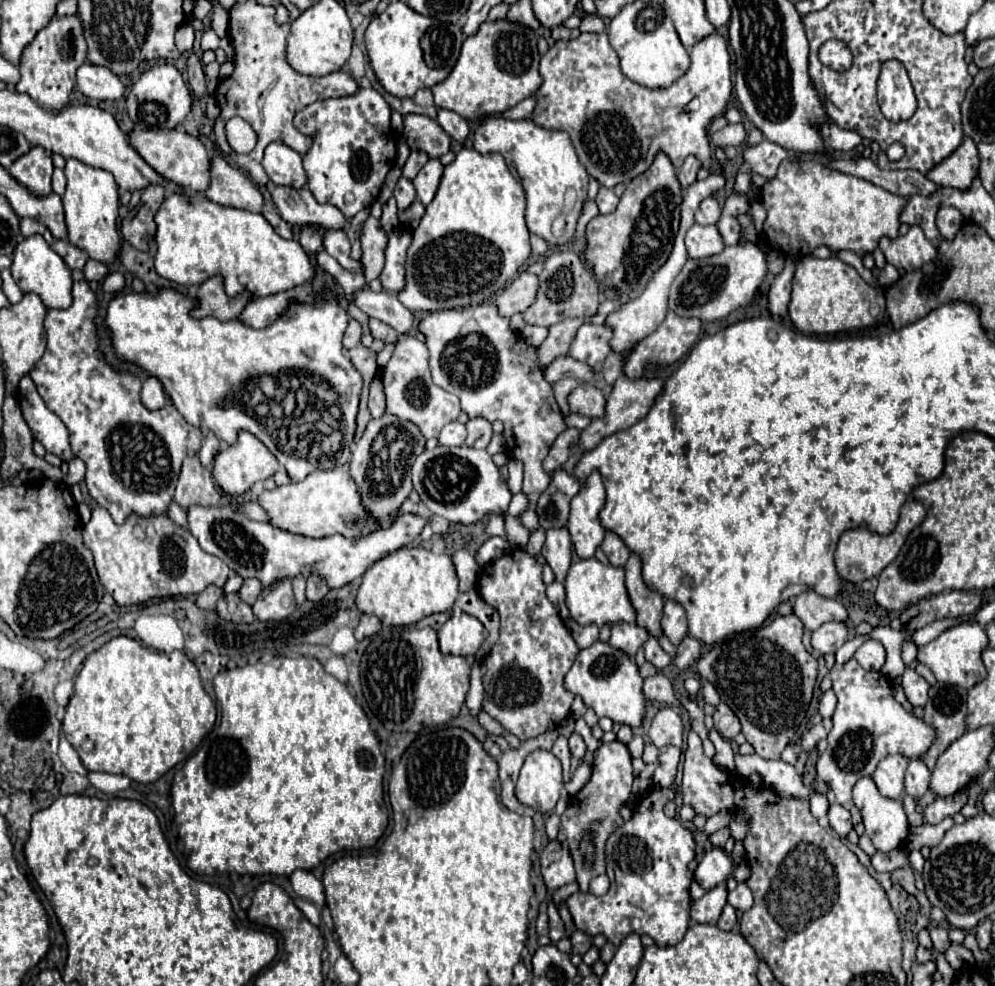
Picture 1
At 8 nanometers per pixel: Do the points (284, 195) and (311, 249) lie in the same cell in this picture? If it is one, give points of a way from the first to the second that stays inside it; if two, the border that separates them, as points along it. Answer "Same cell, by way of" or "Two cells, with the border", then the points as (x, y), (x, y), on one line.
Two cells, with the border (299, 228), (305, 227), (306, 225), (311, 225), (320, 227), (320, 229), (323, 230)

